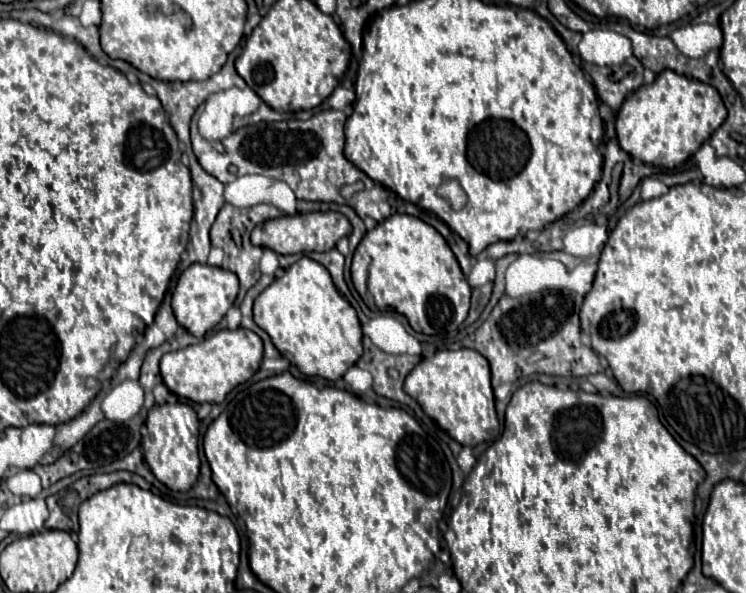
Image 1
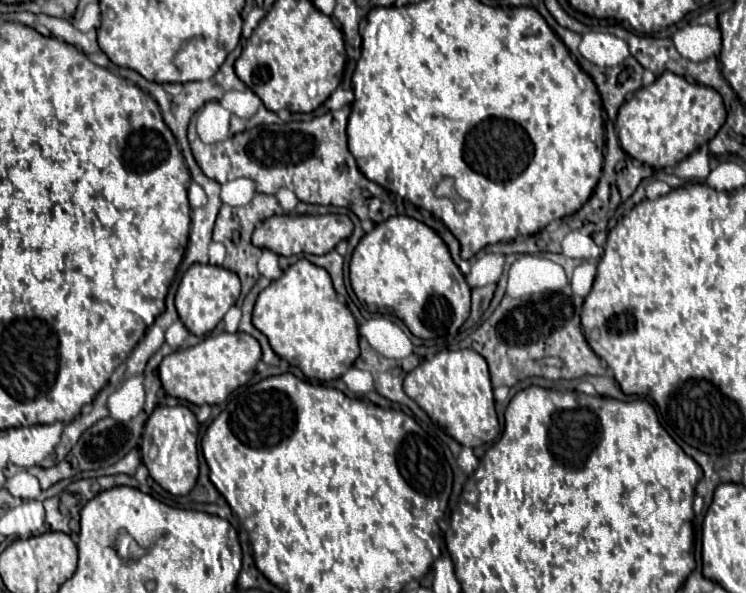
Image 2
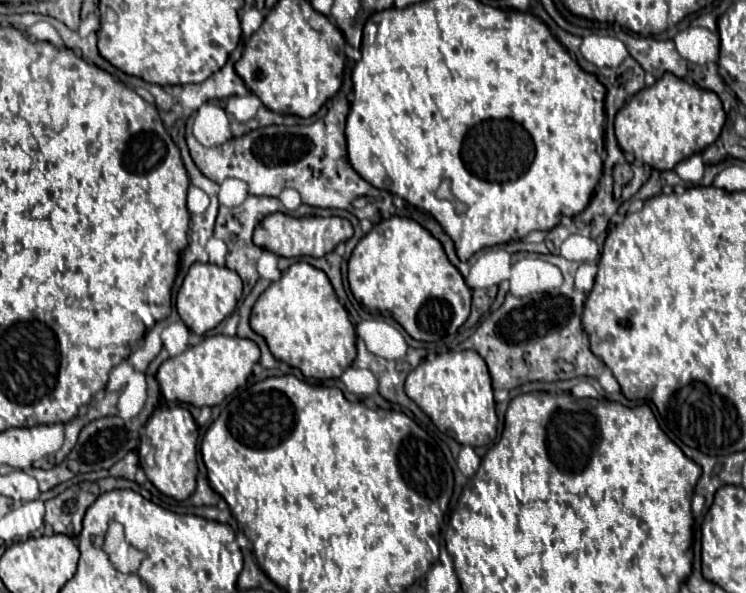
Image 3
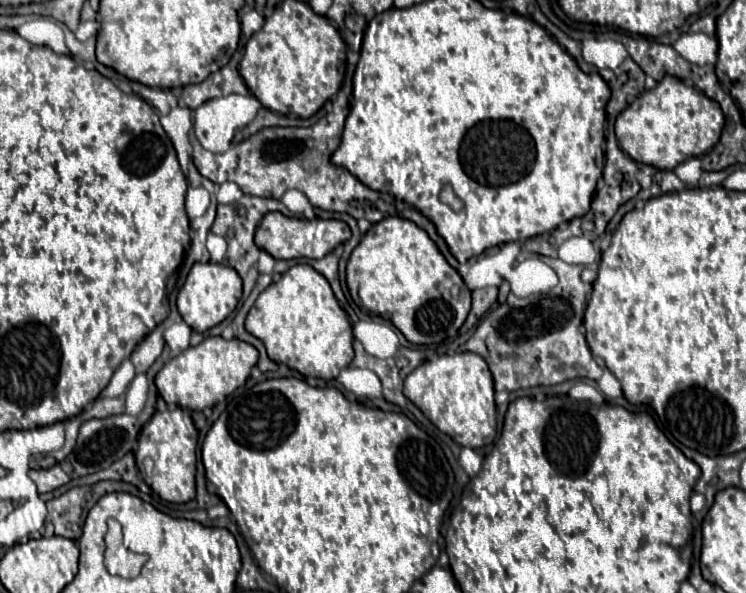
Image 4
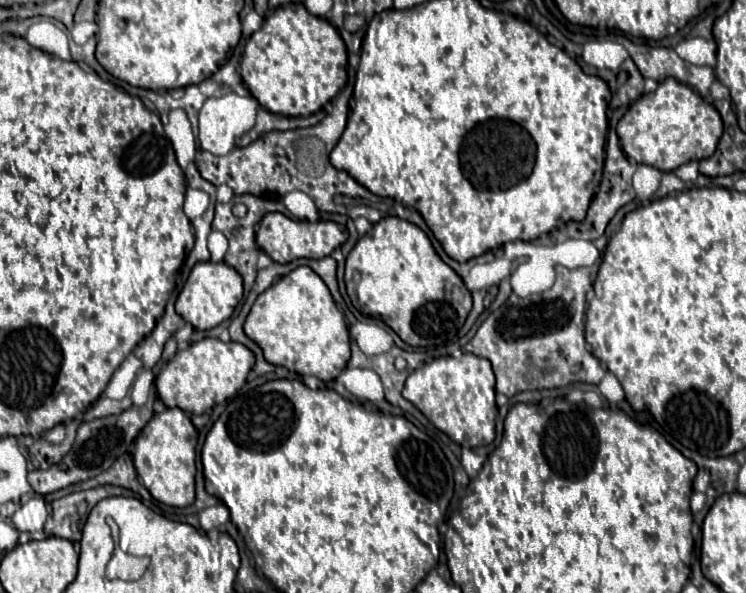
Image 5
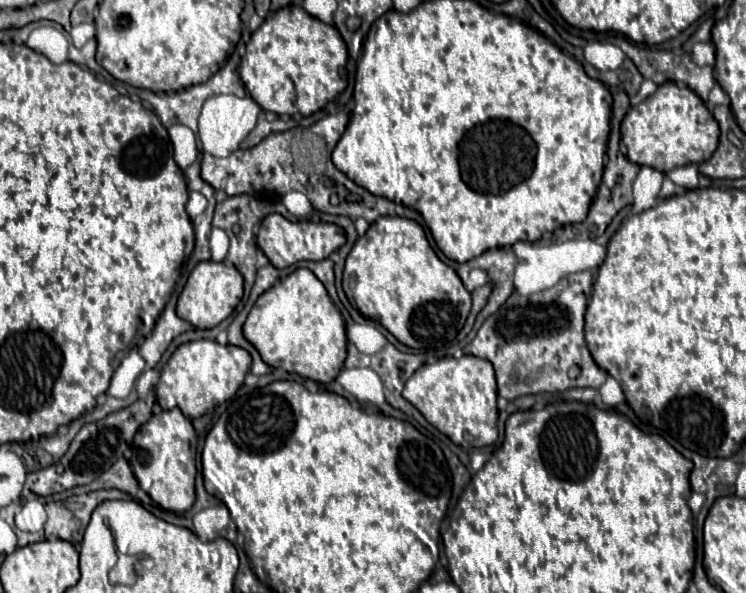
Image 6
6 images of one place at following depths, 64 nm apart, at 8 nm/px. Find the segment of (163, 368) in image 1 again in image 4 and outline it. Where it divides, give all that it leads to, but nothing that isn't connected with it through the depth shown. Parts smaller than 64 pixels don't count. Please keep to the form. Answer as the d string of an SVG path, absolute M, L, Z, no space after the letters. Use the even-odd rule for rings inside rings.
M222 336L204 338L198 346L190 346L176 358L168 360L156 374L156 388L166 404L176 404L188 410L204 410L222 402L236 388L244 386L252 366L258 360L258 350L242 340L224 340Z

